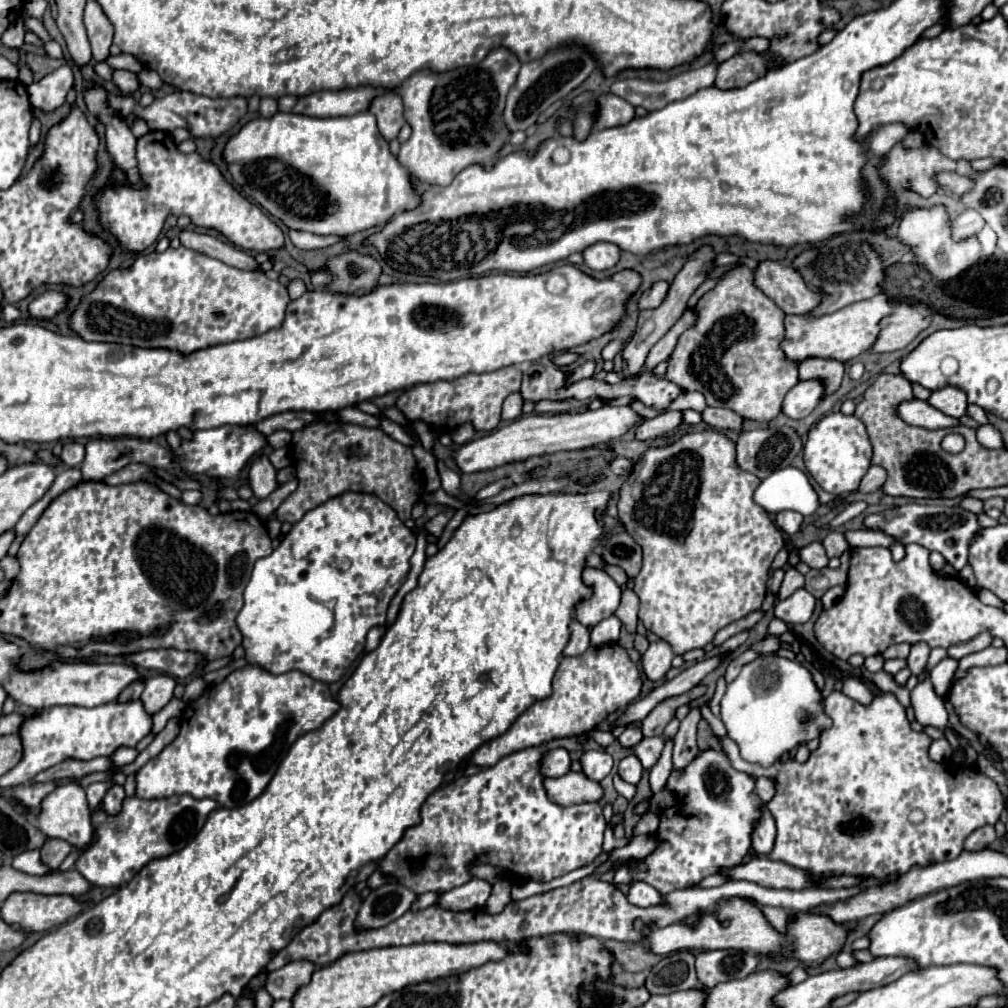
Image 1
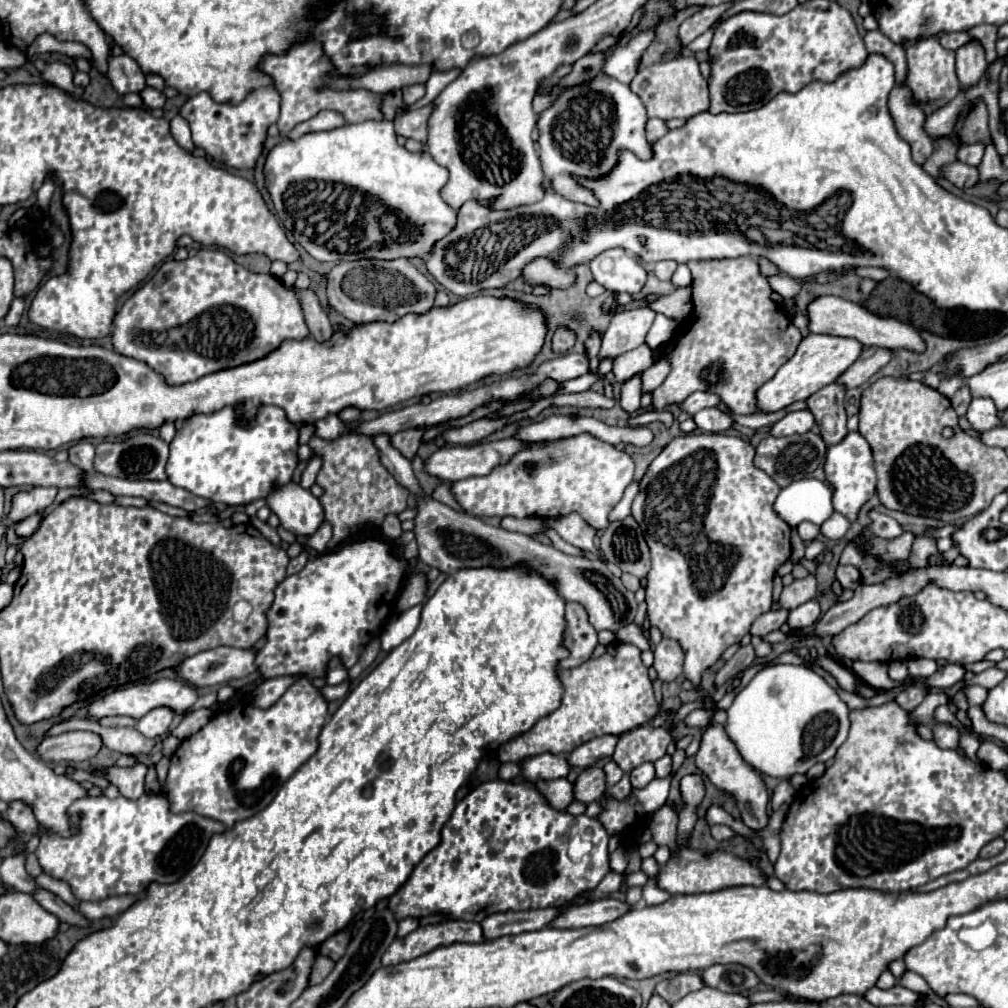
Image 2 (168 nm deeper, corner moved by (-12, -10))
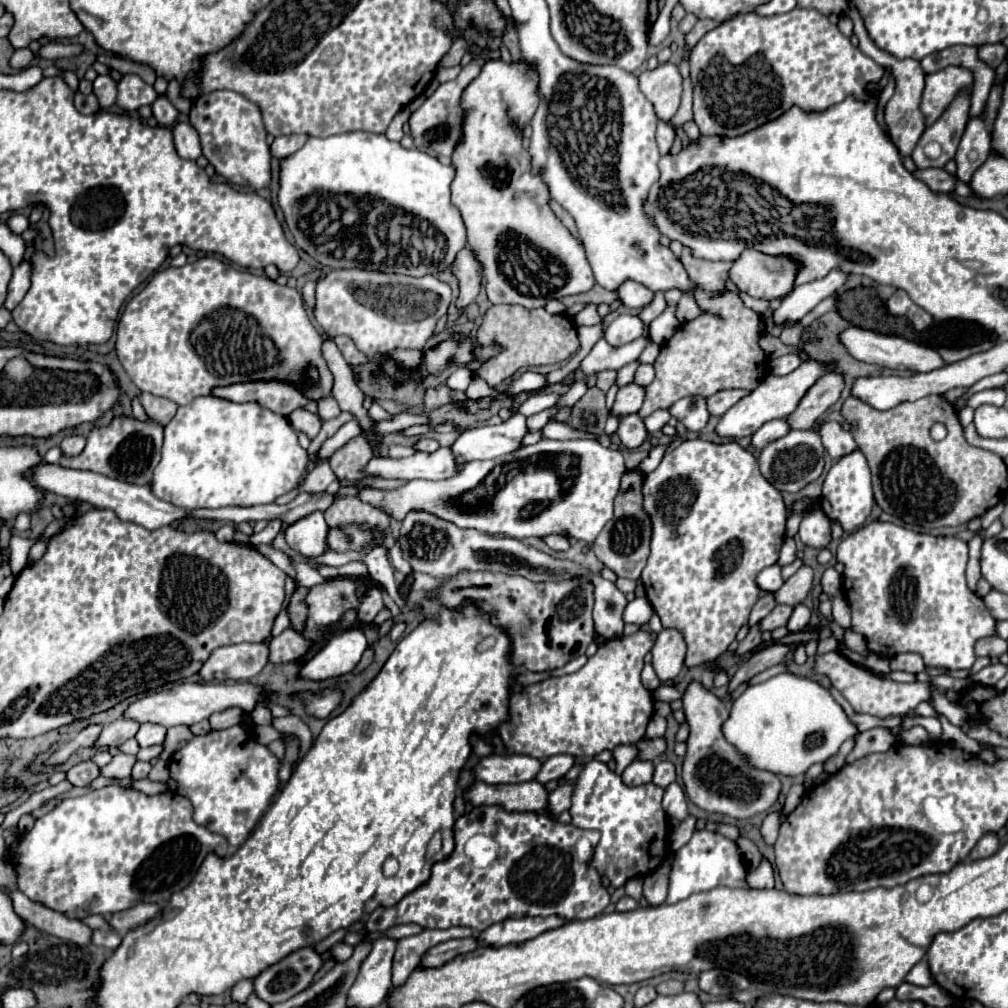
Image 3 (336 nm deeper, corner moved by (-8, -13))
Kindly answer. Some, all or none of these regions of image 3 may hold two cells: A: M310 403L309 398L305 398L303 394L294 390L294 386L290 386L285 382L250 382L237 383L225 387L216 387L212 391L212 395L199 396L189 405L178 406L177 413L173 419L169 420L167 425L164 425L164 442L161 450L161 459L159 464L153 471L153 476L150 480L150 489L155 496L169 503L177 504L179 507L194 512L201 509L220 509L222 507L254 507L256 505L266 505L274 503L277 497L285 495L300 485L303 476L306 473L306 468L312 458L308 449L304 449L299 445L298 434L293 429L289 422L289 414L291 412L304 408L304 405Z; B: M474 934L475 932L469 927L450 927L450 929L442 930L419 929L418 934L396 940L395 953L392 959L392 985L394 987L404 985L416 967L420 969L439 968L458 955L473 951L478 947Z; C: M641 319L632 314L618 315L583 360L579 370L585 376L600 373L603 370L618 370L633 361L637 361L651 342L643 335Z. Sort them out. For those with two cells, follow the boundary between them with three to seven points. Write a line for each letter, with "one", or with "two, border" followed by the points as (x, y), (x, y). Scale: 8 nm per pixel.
A: two, border (212, 394), (234, 402), (254, 401), (287, 417)
B: two, border (473, 936), (449, 938), (434, 944), (420, 957), (416, 964), (417, 966)
C: two, border (642, 336), (638, 336), (619, 346), (613, 346), (603, 338)

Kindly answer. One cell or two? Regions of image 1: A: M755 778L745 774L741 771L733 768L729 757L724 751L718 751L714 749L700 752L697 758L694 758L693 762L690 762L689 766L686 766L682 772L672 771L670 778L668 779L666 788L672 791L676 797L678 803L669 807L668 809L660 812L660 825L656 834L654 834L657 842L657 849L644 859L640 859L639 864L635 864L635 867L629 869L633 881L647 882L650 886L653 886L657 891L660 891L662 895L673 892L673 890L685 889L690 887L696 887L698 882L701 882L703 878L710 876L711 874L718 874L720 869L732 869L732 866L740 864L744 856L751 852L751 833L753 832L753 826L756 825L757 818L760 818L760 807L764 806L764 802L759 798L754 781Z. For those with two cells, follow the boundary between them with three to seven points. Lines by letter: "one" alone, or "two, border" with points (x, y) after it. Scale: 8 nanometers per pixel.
A: one

